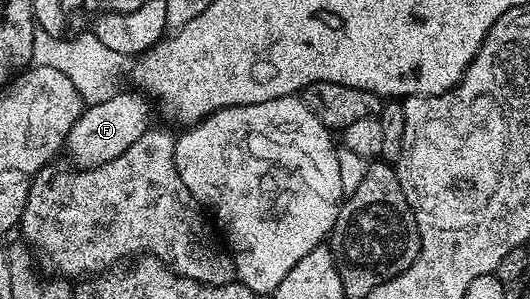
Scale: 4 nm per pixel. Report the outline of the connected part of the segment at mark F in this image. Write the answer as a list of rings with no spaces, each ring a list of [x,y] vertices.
[[[118,92],[113,98],[88,106],[64,142],[63,153],[73,162],[76,170],[93,170],[102,164],[110,164],[130,148],[150,129],[148,122],[149,101],[139,93],[123,94]]]

